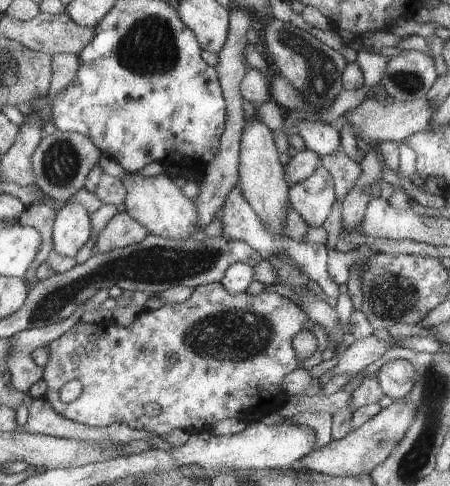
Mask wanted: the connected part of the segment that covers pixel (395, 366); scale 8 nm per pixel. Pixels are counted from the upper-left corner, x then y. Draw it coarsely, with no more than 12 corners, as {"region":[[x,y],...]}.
{"region":[[411,362],[381,366],[377,381],[386,397],[404,398],[416,382]]}

